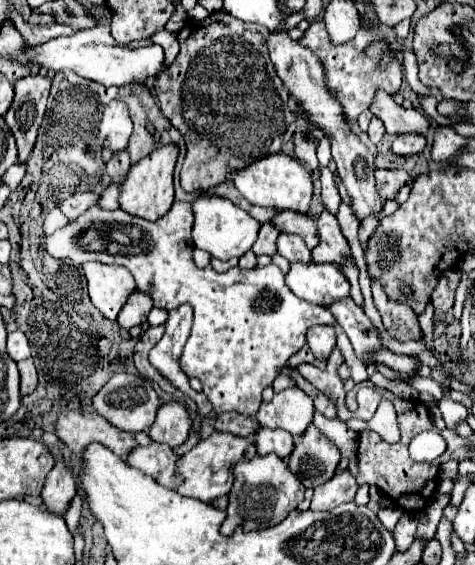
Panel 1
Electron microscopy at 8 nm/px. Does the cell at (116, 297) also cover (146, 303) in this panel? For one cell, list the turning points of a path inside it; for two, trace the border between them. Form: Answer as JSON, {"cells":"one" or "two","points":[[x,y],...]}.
{"cells":"two","points":[[117,321],[117,317],[120,313],[120,310],[128,301],[128,298],[134,292],[136,292],[137,289]]}

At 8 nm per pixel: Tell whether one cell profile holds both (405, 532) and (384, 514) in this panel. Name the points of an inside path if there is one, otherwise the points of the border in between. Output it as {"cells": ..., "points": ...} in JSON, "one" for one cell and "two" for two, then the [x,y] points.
{"cells":"two","points":[[392,529],[398,525],[399,519],[402,517],[402,514],[405,511]]}

